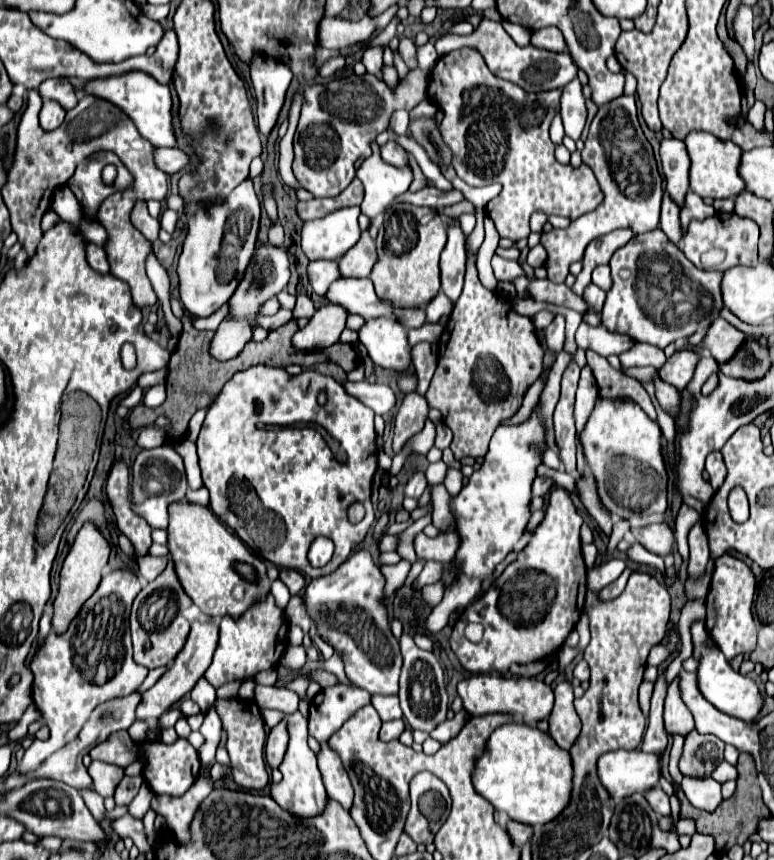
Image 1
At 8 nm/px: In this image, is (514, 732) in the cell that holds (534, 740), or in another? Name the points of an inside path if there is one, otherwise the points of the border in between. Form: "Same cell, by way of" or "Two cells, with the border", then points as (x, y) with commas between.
Same cell, by way of (521, 745)

